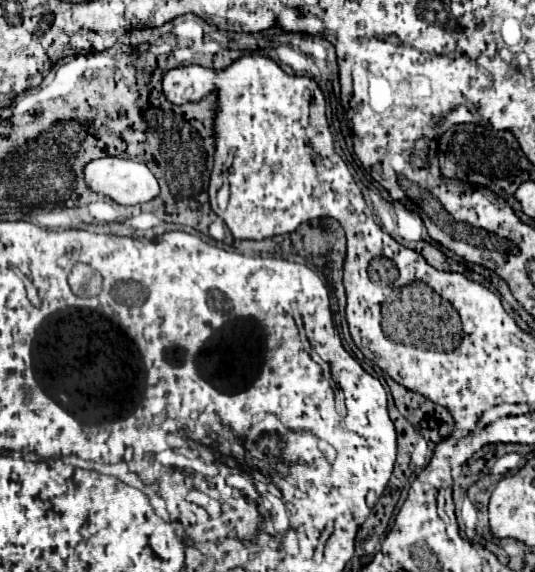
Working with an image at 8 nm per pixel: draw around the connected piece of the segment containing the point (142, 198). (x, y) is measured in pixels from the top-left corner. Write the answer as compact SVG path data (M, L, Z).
M106 156L100 160L92 160L90 164L86 164L84 168L84 176L86 176L86 184L98 192L104 194L108 198L112 198L118 204L144 204L154 200L160 194L160 186L156 176L150 172L150 168L142 162L132 162L132 160L124 160L124 158L114 158L114 156Z

